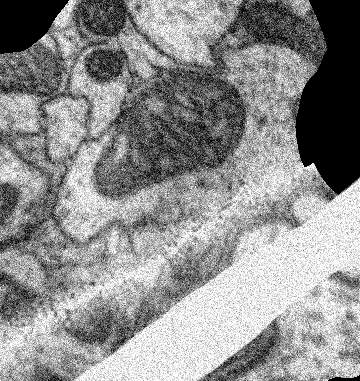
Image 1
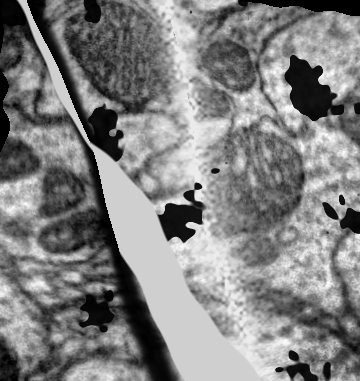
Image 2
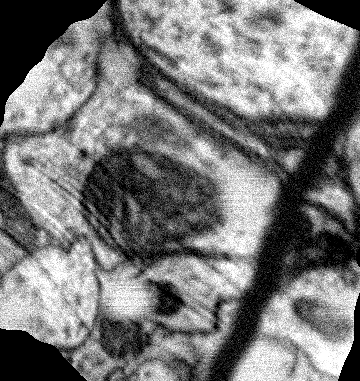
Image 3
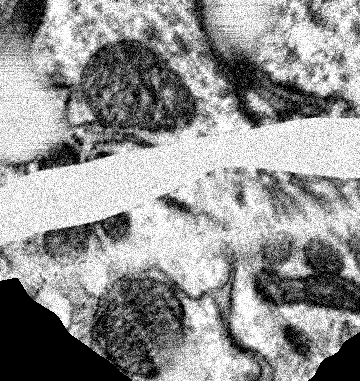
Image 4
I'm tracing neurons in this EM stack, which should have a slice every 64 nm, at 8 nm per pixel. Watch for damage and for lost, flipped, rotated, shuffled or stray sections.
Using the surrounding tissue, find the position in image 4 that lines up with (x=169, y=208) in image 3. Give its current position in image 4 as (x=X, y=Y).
(x=157, y=108)

